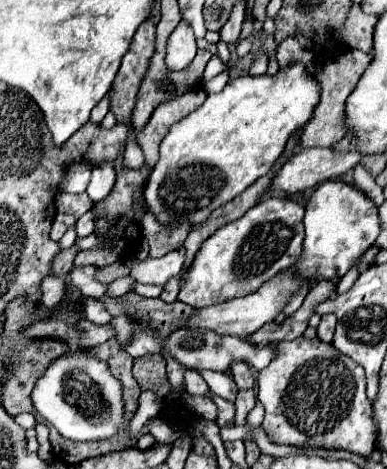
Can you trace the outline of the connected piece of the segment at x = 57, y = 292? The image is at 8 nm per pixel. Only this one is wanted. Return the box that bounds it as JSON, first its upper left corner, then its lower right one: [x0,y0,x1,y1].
[39,275,67,309]

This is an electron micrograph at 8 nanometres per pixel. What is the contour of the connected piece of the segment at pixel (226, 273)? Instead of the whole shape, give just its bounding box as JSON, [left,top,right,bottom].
[177,197,305,309]

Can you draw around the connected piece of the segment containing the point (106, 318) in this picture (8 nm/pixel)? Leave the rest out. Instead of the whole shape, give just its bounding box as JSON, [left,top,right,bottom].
[83,298,112,325]

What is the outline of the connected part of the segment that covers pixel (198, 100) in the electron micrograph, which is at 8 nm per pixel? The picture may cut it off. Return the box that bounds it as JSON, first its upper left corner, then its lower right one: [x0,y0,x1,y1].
[133,89,207,167]

